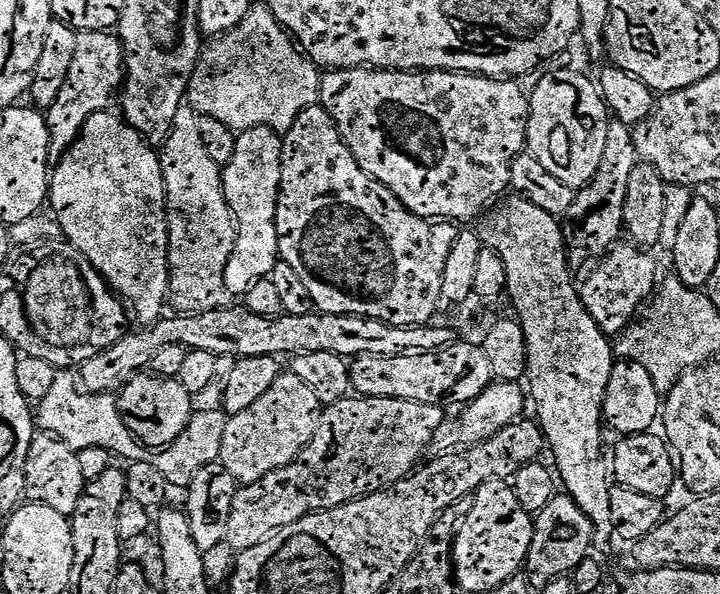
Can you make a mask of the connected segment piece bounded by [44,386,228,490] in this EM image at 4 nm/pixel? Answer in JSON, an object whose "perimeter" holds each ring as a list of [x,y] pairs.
{"perimeter":[[[63,386],[59,389],[59,392],[61,391],[61,396],[58,397],[59,395],[57,395],[55,399],[50,402],[53,403],[50,406],[50,411],[44,416],[44,422],[49,426],[47,429],[51,433],[54,433],[60,437],[60,439],[66,441],[67,444],[77,452],[82,449],[100,448],[107,450],[109,454],[114,455],[115,457],[118,455],[124,458],[124,461],[129,463],[134,461],[142,461],[147,464],[152,463],[154,468],[166,478],[169,487],[172,487],[173,489],[182,488],[182,490],[189,489],[198,469],[205,468],[219,459],[222,438],[227,435],[228,432],[228,428],[226,428],[227,415],[219,409],[209,409],[195,413],[188,421],[187,427],[184,428],[179,438],[171,441],[164,449],[153,453],[151,449],[148,449],[145,445],[141,444],[139,439],[125,425],[119,407],[113,399],[110,401],[108,400],[109,397],[87,394],[84,392],[81,392],[82,394],[76,394],[72,392],[71,388],[68,386],[62,388]]]}

